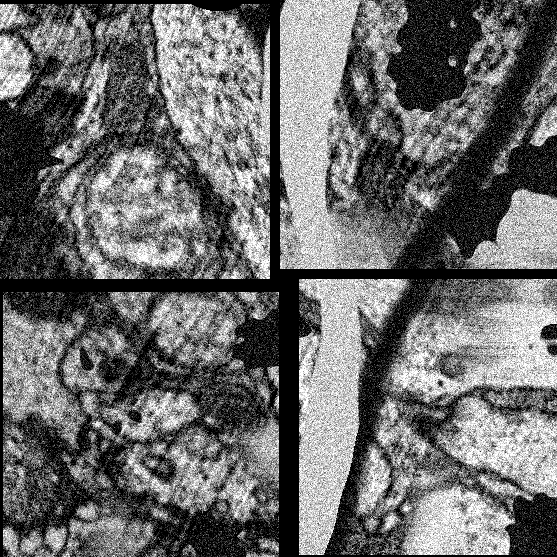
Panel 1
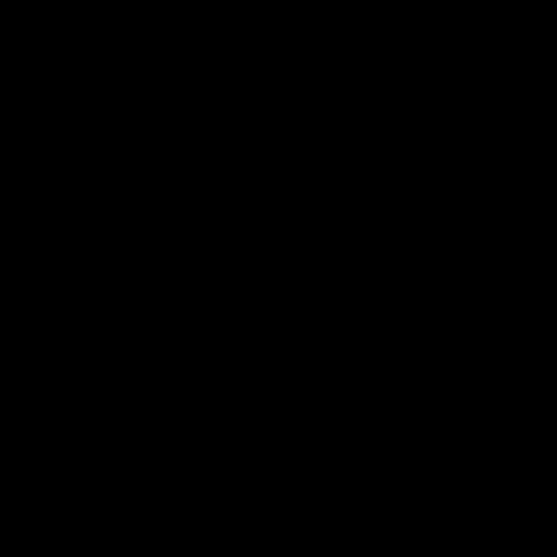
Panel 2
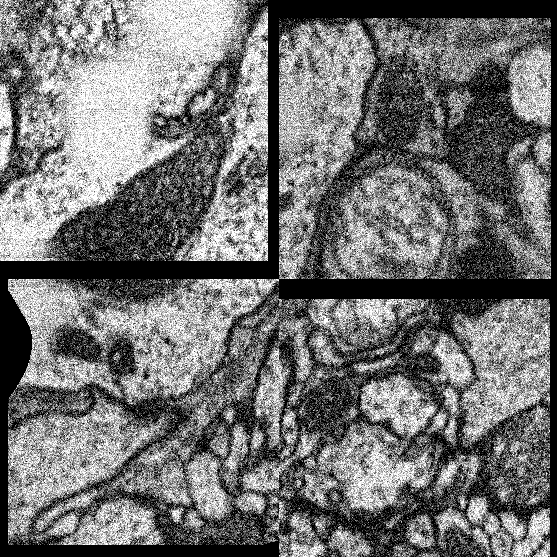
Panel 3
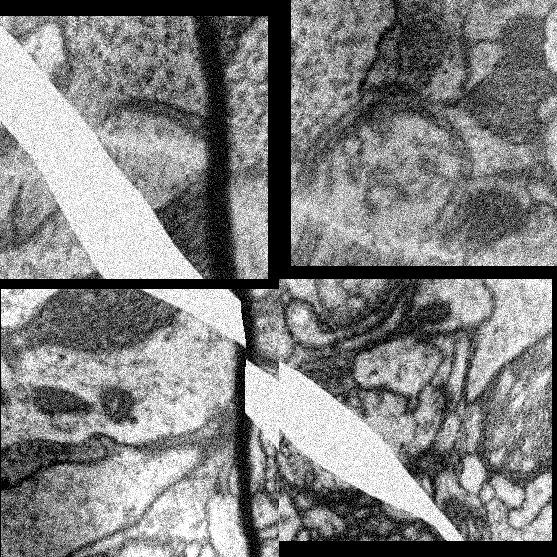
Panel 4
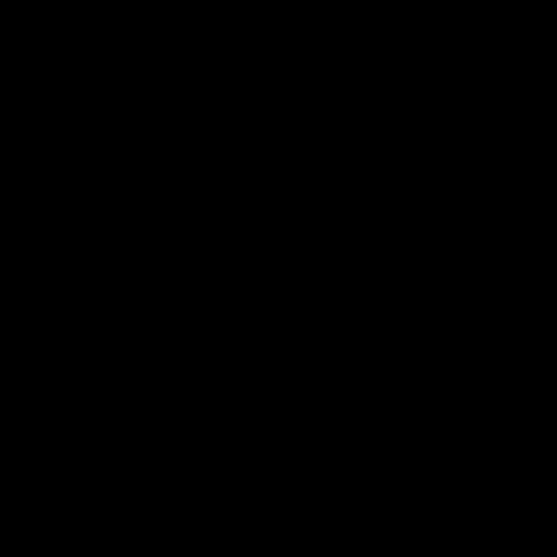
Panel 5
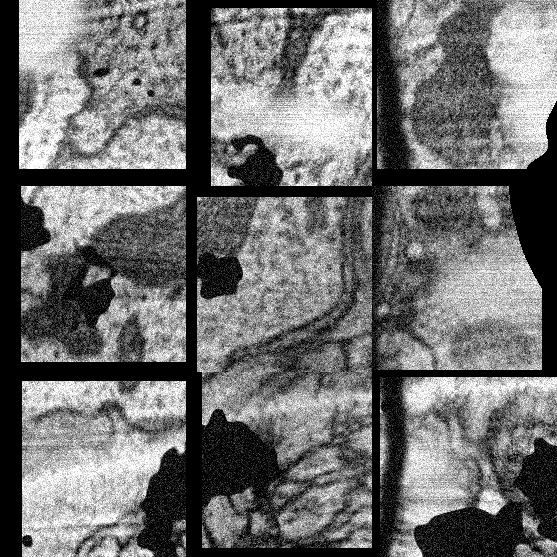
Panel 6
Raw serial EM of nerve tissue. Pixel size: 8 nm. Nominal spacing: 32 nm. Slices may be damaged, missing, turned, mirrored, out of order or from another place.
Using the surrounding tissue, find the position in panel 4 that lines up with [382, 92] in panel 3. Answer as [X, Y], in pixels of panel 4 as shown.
[398, 42]

